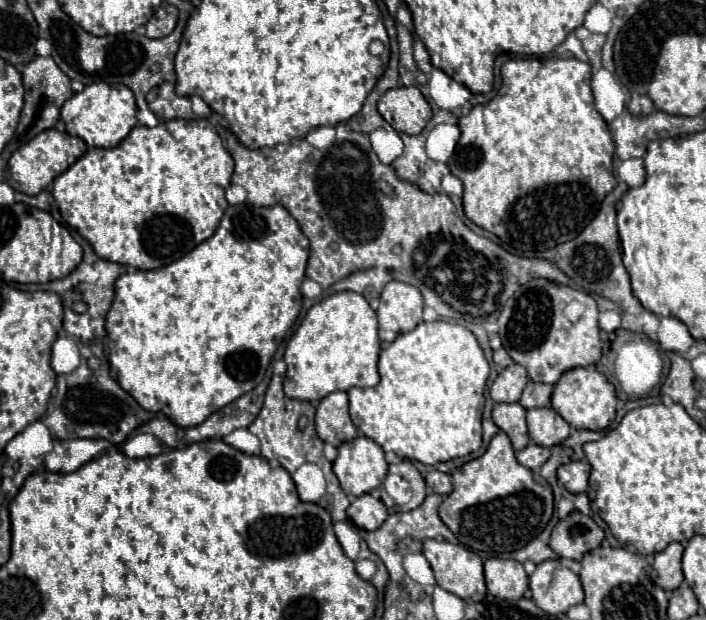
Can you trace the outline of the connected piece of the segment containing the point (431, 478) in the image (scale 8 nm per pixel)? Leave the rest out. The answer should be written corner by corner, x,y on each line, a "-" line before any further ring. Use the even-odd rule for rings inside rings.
429,471
427,477
427,487
433,491
433,493
439,493
439,495
449,495
453,491
453,483
451,483
451,477
447,473
441,473
441,471

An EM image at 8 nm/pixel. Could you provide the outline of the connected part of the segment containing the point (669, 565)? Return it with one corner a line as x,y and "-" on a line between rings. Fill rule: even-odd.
669,543
661,553
655,555
651,579
655,585
659,585
665,591
673,591
683,583
683,569
681,569
681,557
683,557
683,545
681,543

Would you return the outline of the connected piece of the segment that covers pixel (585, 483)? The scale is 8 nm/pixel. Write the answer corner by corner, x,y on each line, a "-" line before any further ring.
575,461
559,467
557,477
567,491
583,493
589,487
589,473
591,473
591,465
587,461

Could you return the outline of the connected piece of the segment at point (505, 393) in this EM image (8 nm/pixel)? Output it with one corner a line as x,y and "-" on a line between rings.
513,363
507,369
503,369
497,379
493,381
489,393
495,403
515,403
521,399
521,393
527,383
527,371
525,367

